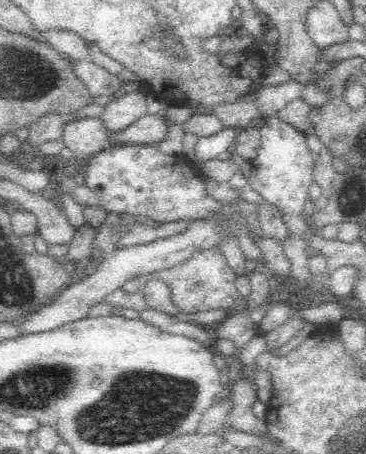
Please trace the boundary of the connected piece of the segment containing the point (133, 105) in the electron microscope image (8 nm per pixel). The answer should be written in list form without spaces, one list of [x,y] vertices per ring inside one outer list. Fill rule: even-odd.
[[[131,92],[111,104],[105,106],[101,118],[105,120],[111,134],[121,134],[135,122],[139,122],[145,114],[149,114],[147,98],[141,92]]]

